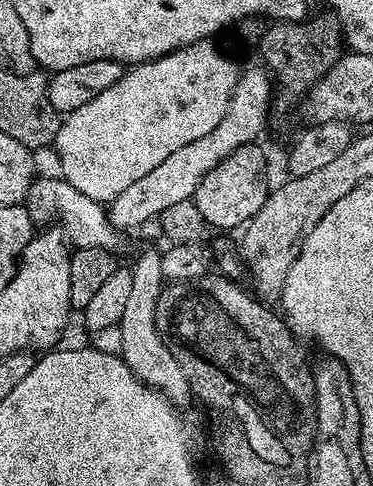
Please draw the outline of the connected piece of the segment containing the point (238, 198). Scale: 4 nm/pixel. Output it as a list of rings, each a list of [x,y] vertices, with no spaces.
[[[247,143],[242,145],[242,149],[234,149],[226,161],[214,165],[214,169],[202,177],[194,202],[209,228],[218,227],[214,229],[228,233],[232,231],[231,227],[243,228],[256,216],[258,209],[262,209],[269,190],[268,159],[260,145]]]

